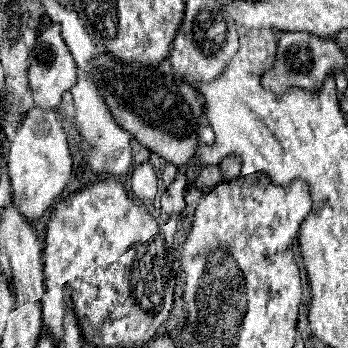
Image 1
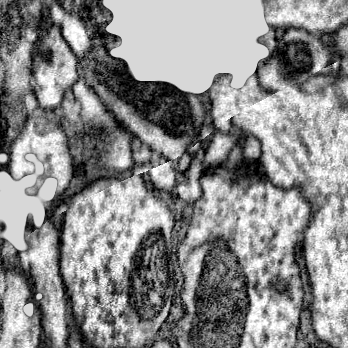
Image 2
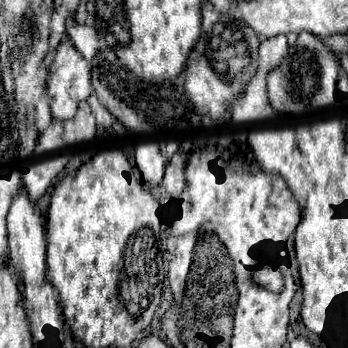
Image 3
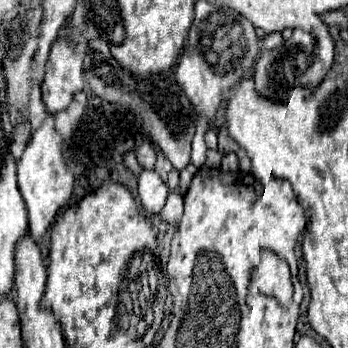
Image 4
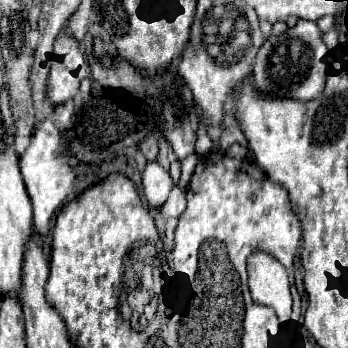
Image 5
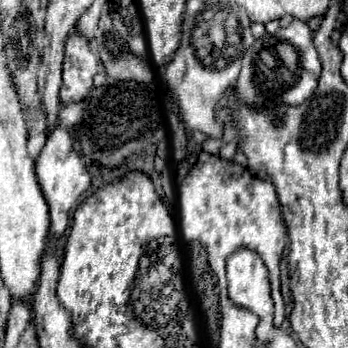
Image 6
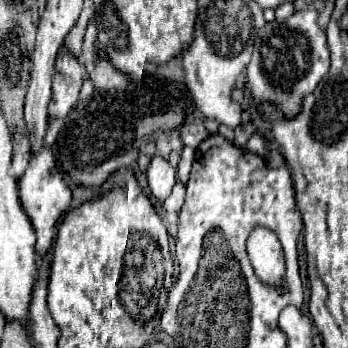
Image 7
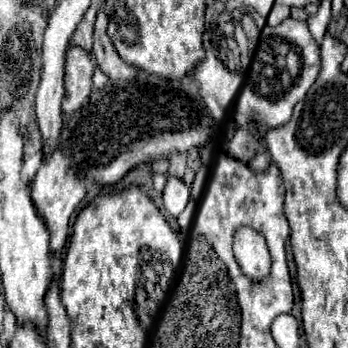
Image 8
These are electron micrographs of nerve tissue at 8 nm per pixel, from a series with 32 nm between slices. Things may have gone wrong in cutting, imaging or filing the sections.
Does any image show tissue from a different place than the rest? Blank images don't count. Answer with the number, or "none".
none

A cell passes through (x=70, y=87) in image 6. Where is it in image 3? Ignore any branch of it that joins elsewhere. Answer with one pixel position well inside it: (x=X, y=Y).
(x=69, y=78)

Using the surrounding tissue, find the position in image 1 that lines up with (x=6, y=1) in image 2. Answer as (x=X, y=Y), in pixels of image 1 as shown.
(x=5, y=2)

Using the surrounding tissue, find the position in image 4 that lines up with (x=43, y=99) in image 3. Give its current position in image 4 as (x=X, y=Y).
(x=36, y=93)

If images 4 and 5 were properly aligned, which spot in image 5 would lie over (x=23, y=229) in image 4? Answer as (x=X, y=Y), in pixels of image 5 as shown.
(x=26, y=219)

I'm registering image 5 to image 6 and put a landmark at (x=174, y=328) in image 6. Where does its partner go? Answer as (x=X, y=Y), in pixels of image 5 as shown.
(x=154, y=332)

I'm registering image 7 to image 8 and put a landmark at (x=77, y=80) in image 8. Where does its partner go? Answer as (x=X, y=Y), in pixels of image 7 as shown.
(x=65, y=87)

